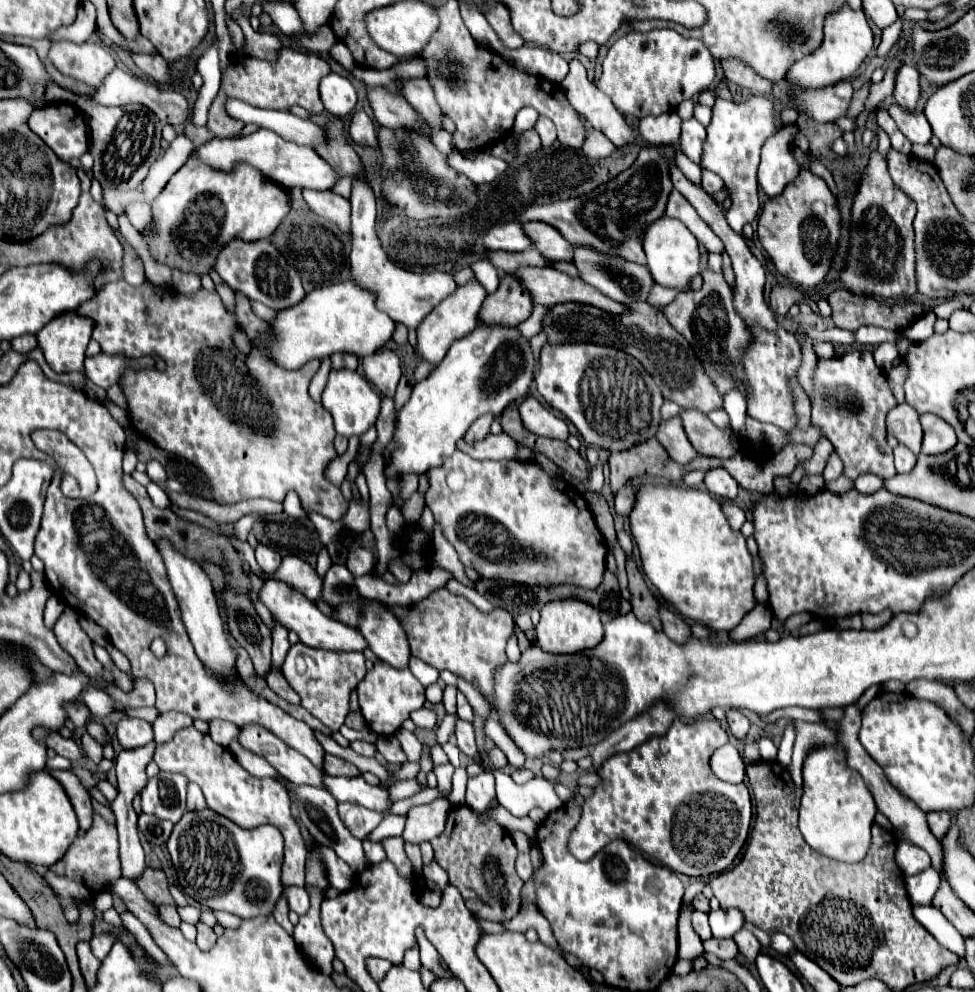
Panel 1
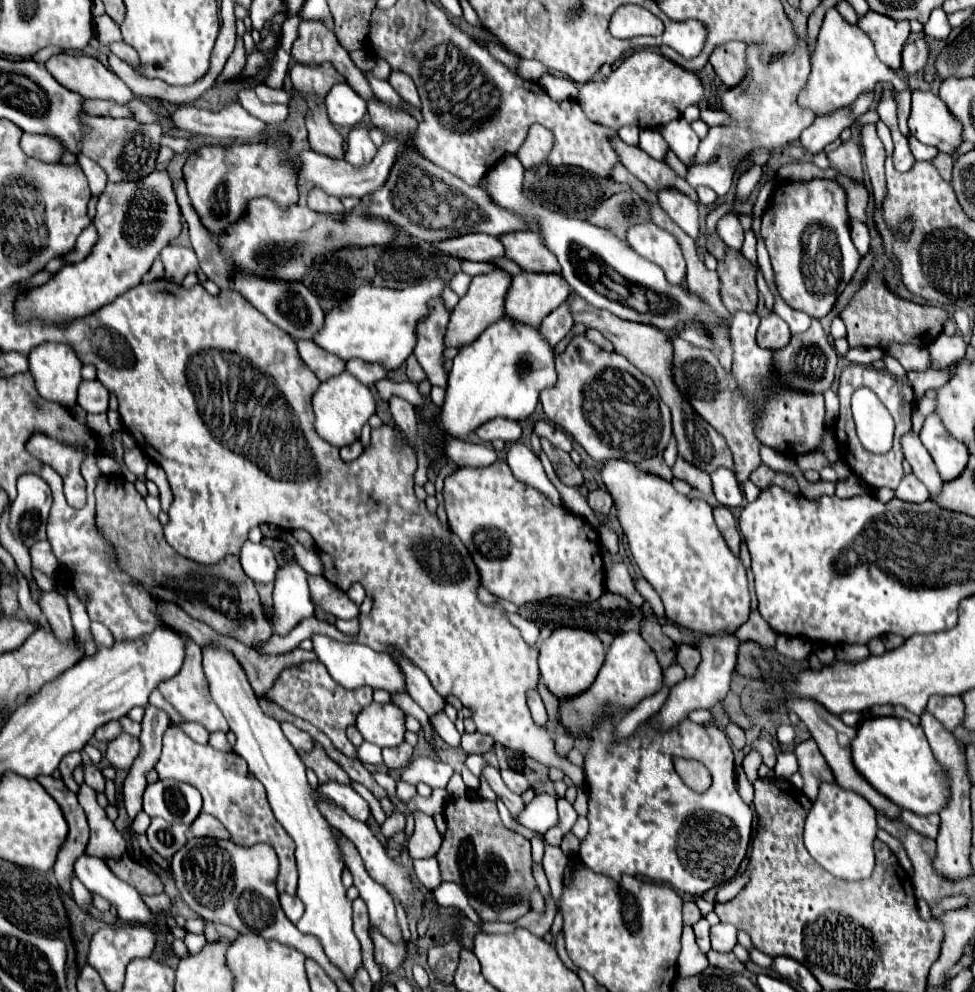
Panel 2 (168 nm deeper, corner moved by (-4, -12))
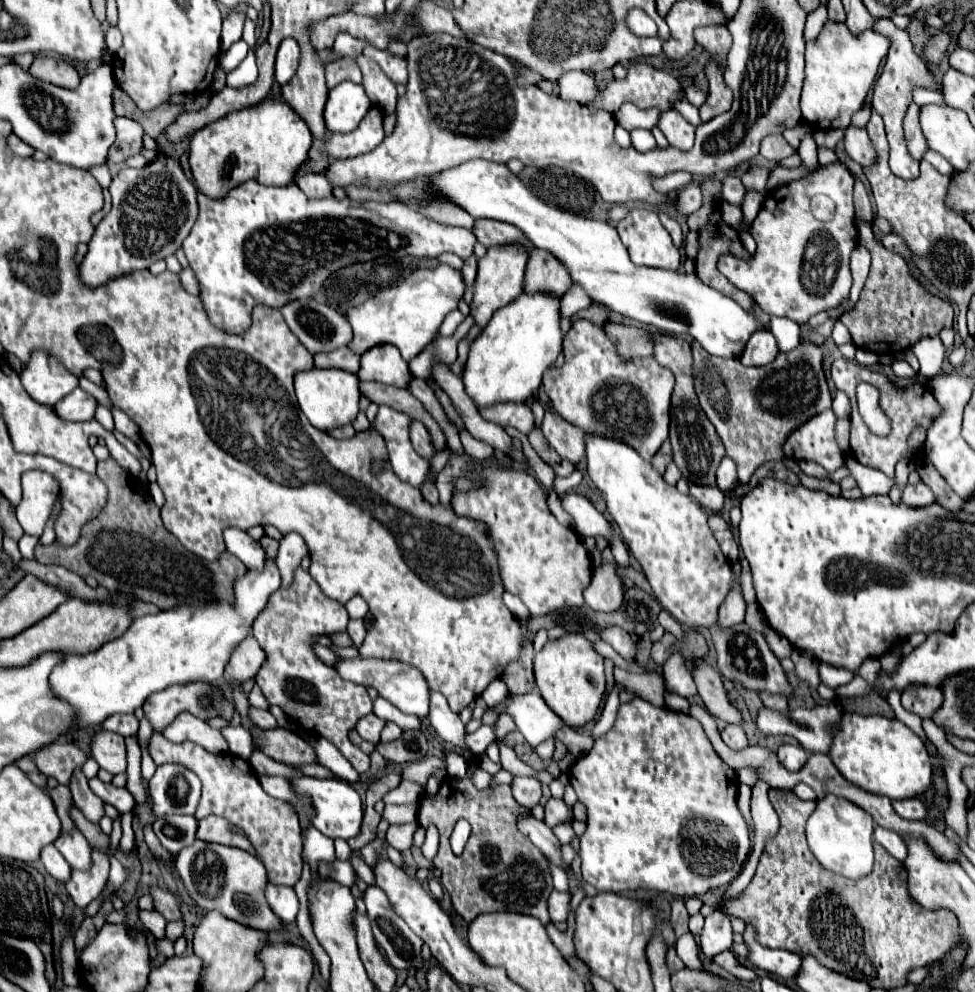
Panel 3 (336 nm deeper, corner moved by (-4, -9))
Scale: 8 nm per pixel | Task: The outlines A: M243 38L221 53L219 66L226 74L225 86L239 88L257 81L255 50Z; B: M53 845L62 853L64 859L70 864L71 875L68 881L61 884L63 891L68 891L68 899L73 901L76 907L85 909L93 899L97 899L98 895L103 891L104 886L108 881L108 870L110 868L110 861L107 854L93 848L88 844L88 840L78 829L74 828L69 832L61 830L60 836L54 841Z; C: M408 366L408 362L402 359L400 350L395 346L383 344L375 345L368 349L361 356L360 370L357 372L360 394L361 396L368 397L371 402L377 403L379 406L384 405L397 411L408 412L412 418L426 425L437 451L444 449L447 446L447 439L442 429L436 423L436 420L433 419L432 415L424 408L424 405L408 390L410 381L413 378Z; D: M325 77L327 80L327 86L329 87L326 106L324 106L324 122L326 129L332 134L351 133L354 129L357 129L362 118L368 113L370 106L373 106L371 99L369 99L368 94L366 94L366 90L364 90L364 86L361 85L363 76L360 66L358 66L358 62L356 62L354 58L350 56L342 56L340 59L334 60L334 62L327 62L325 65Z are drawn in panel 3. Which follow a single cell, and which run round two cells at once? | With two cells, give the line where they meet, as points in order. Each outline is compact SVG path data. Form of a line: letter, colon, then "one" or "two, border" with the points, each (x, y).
A: two, border (251, 47), (247, 51), (246, 56), (226, 75)
B: two, border (92, 847), (90, 854), (91, 864), (85, 869), (72, 868)
C: two, border (359, 380), (372, 380), (407, 389)
D: two, border (360, 84), (343, 80), (329, 90)

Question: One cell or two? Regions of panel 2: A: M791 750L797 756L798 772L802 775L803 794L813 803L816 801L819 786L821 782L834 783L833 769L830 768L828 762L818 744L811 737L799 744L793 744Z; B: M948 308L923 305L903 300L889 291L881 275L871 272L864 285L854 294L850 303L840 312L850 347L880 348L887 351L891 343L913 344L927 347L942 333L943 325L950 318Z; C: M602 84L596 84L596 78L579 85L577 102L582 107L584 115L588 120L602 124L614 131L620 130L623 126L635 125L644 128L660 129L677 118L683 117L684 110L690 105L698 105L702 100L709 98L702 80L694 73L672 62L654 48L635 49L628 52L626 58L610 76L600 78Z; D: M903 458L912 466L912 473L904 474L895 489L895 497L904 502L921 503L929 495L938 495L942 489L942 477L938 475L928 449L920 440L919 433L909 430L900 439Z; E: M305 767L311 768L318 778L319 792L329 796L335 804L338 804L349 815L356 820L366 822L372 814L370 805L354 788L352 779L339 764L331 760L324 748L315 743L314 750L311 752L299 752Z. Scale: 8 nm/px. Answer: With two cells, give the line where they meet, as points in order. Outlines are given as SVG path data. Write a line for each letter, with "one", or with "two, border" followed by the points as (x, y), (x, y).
A: one
B: one
C: one
D: two, border (912, 473), (925, 486), (929, 494)
E: two, border (319, 784), (332, 780), (350, 785)

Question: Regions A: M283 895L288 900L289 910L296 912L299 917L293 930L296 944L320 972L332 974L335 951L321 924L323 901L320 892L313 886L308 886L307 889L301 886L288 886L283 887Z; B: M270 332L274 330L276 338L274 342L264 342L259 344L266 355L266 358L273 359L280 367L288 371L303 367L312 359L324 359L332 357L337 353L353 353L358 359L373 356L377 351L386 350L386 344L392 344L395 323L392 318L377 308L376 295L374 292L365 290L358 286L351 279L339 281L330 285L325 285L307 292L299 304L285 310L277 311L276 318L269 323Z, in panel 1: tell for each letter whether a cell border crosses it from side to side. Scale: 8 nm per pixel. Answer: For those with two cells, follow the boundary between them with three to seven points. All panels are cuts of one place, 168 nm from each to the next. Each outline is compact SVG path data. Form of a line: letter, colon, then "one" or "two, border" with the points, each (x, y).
A: two, border (306, 889), (309, 898), (308, 910), (299, 917)
B: one

